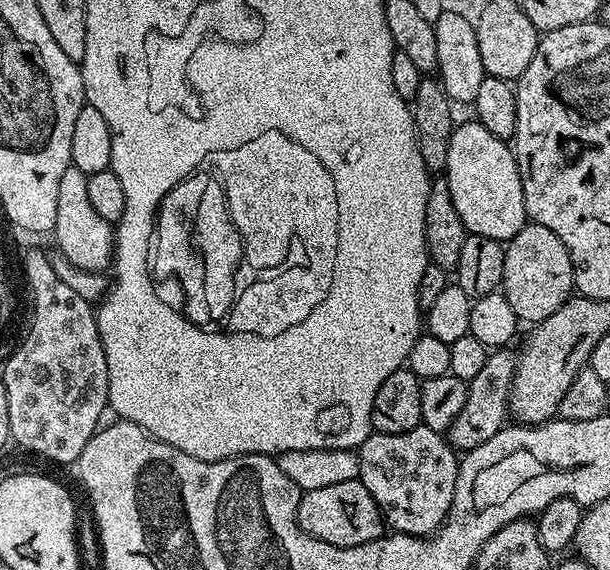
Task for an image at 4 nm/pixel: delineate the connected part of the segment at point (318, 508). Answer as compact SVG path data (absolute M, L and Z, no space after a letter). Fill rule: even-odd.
M359 479L337 482L334 486L324 486L302 493L297 506L297 522L299 529L305 534L316 536L321 542L329 542L333 546L341 546L342 548L368 544L379 539L385 532L385 521L381 510L377 506L377 502L373 502L373 494L369 494L369 490L365 490L365 486Z

